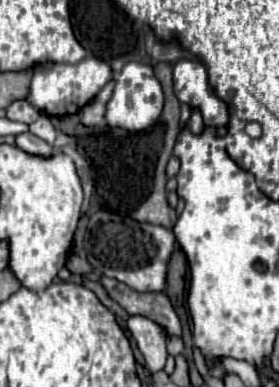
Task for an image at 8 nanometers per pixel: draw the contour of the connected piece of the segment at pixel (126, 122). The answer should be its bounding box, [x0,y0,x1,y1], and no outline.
[105,62,163,130]

